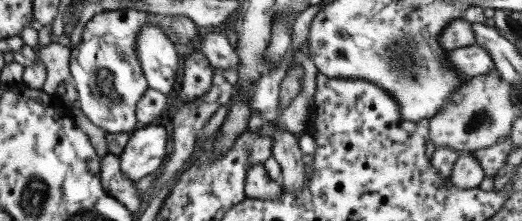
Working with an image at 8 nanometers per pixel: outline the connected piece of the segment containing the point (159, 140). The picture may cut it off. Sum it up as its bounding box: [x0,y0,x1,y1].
[118,125,167,182]

